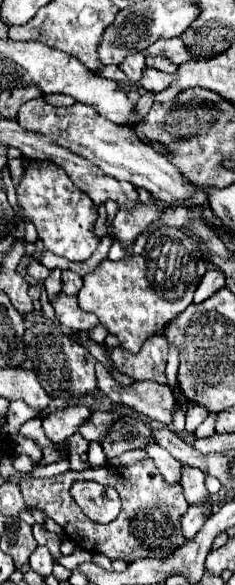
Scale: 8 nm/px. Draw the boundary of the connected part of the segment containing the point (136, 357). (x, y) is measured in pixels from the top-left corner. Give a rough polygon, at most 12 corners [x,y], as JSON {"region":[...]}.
{"region":[[150,336],[138,354],[108,348],[118,372],[166,384],[168,342]]}

